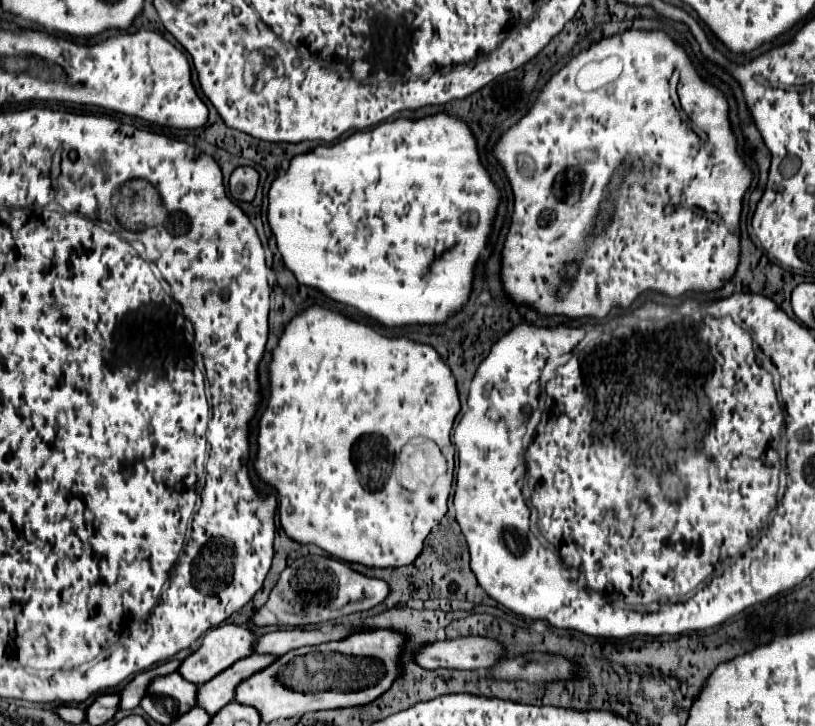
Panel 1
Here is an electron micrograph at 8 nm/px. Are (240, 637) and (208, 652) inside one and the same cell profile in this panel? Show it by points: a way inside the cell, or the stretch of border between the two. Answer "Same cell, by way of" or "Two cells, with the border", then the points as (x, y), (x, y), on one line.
Same cell, by way of (219, 634)

